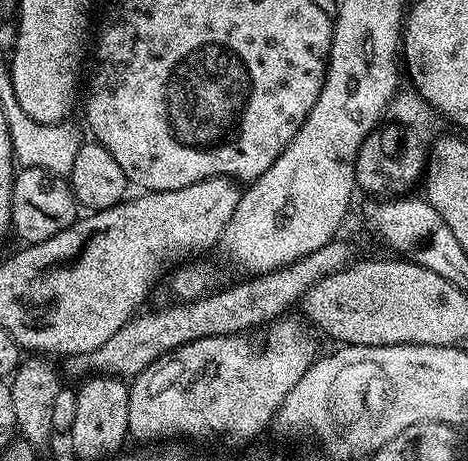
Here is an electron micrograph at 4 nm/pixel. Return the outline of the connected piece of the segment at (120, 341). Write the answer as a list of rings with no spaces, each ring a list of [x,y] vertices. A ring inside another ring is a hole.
[[[334,240],[323,248],[315,248],[307,256],[295,260],[289,266],[272,270],[266,274],[246,277],[246,282],[239,282],[230,290],[211,292],[204,298],[192,302],[173,304],[163,310],[153,310],[150,314],[138,313],[103,348],[93,350],[89,354],[71,354],[64,359],[63,374],[66,379],[84,379],[94,372],[111,374],[118,378],[132,380],[144,372],[149,365],[164,354],[170,354],[188,342],[194,342],[207,336],[227,336],[251,332],[255,326],[262,327],[274,319],[288,315],[289,310],[298,305],[306,291],[310,290],[323,276],[331,276],[345,269],[354,261],[353,246],[349,242]]]

